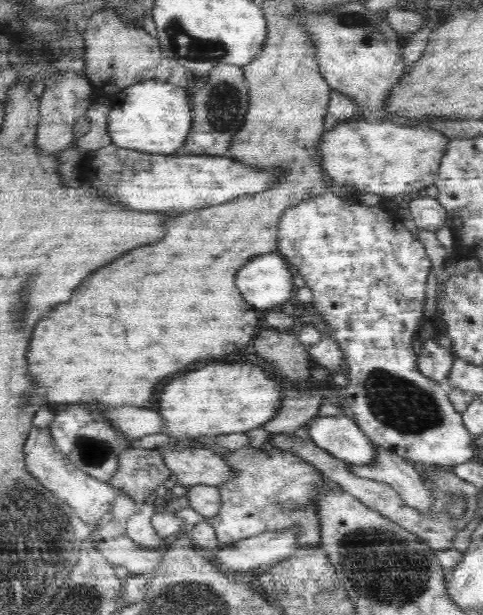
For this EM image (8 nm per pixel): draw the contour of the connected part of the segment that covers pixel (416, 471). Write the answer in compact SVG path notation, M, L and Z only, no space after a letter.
M372 442L372 447L374 447L374 455L376 455L372 464L368 464L368 466L350 465L348 470L360 478L388 483L400 495L406 506L423 512L428 518L428 514L432 512L434 496L423 481L422 469L412 462L400 458L400 455L392 450L384 450L383 446L378 446L375 442Z

